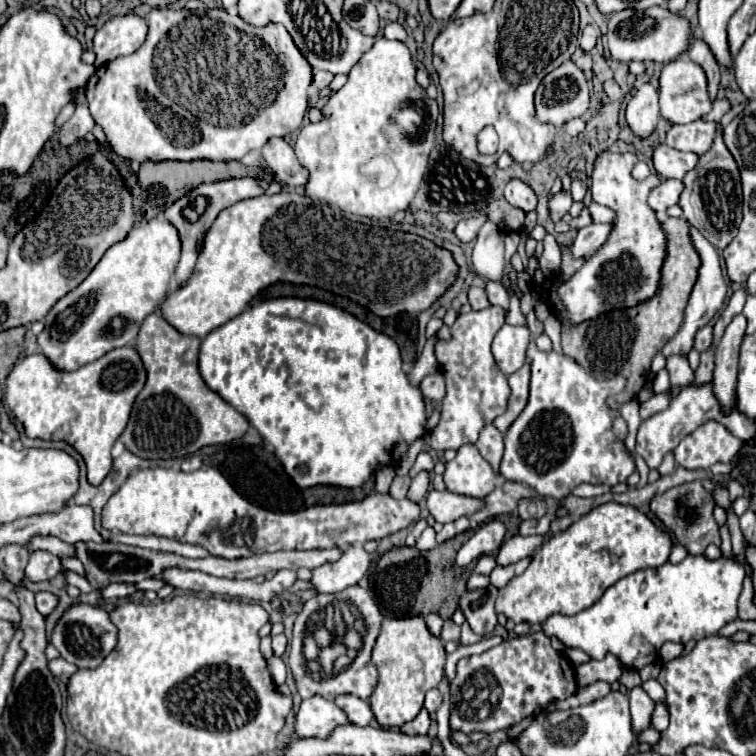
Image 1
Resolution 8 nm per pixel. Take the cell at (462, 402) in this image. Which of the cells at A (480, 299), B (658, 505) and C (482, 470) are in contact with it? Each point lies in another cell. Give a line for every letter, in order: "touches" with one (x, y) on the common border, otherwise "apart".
A: touches (480, 309)
B: apart
C: touches (465, 443)

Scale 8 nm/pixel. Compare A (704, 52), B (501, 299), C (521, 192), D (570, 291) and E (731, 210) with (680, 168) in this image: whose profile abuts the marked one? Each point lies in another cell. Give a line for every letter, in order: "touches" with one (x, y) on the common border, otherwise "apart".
A: apart
B: apart
C: apart
D: touches (658, 174)
E: touches (687, 172)

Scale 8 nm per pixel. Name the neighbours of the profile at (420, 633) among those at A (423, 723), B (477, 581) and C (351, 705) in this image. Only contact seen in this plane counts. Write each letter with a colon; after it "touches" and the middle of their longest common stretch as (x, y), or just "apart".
A: touches (411, 719)
B: apart
C: touches (371, 709)

